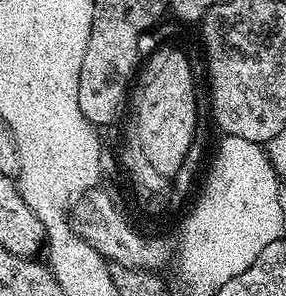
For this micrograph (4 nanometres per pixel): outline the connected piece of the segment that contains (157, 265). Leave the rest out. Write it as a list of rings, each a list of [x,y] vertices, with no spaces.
[[[92,189],[82,199],[73,204],[69,212],[69,218],[71,227],[77,234],[112,264],[158,272],[170,259],[172,262],[172,244],[170,247],[163,239],[146,239],[141,232],[134,231],[127,224],[126,217],[115,208],[110,193],[103,190]]]

